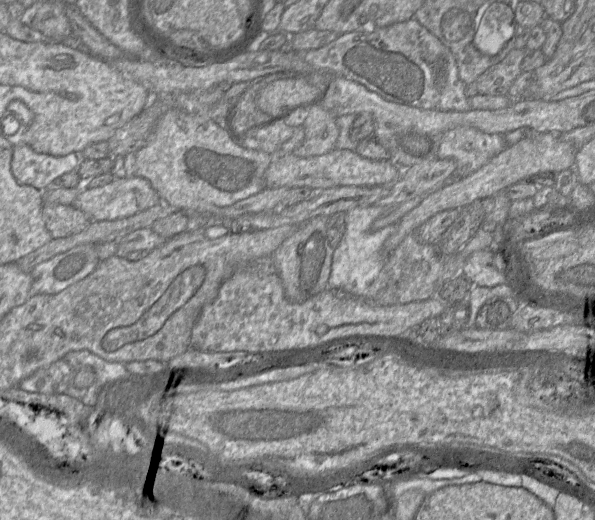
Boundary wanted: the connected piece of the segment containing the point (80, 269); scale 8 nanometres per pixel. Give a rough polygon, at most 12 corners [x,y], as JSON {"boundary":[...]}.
{"boundary":[[95,245],[36,265],[31,295],[55,295],[100,263]]}

